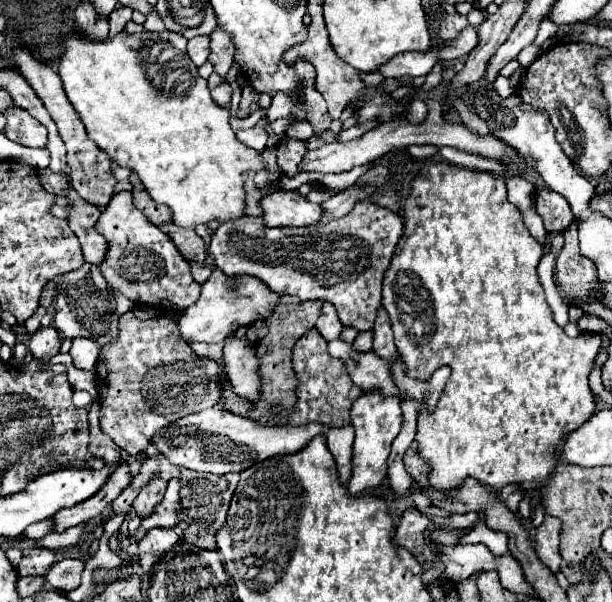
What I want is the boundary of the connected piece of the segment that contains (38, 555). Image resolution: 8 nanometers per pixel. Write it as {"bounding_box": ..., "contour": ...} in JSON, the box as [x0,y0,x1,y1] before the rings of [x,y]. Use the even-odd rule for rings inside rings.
{"bounding_box":[16,549,56,575],"contour":[[[32,549],[32,557],[24,557],[22,563],[16,567],[18,575],[46,575],[50,565],[56,561],[54,553],[48,549]]]}

